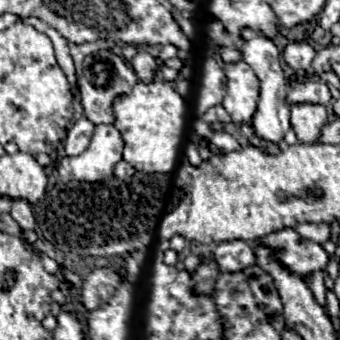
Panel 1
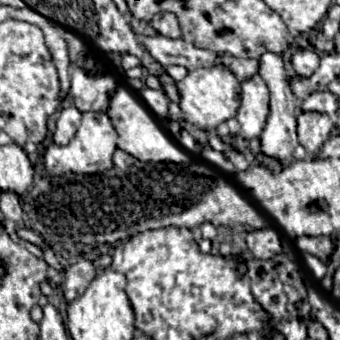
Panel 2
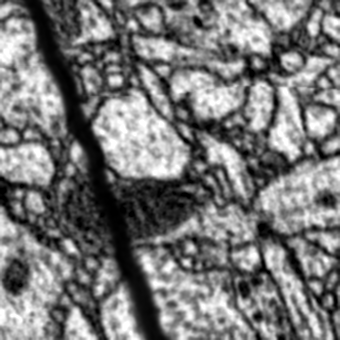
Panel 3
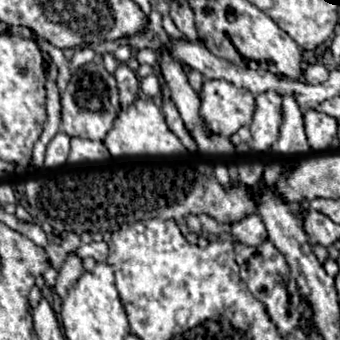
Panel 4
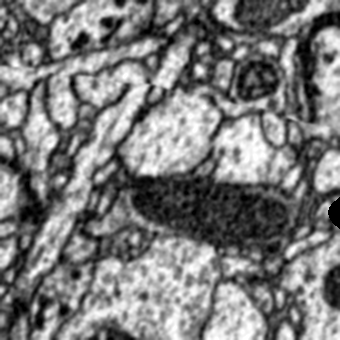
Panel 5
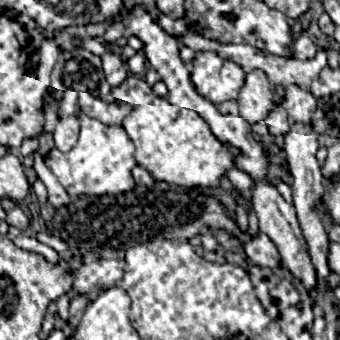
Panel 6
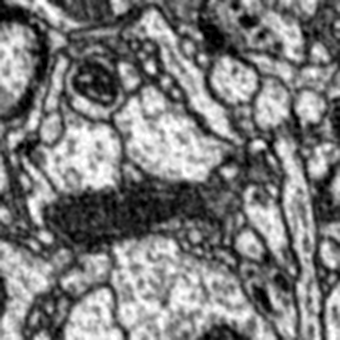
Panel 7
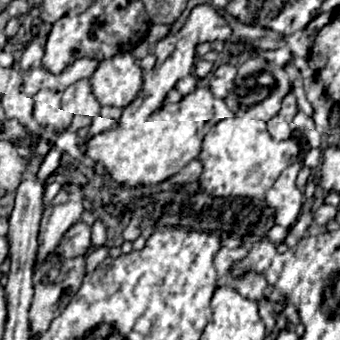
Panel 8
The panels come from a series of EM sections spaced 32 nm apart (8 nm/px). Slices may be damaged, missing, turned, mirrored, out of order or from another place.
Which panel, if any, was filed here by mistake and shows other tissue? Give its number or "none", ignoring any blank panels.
none

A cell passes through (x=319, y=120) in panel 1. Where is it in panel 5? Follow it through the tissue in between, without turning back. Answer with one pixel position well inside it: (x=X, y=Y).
(x=12, y=111)

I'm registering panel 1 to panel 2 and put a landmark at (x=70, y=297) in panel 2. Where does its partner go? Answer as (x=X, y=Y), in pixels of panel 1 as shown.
(x=91, y=308)

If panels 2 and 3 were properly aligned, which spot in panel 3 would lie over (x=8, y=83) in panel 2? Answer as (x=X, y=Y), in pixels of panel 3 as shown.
(x=36, y=78)

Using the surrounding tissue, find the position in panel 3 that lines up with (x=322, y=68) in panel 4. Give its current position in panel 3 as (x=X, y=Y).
(x=297, y=51)

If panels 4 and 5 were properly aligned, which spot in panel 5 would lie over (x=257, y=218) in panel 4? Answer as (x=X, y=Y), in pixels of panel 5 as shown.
(x=71, y=239)

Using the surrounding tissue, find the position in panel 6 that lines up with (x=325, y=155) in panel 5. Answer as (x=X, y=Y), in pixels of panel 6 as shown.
(x=18, y=161)

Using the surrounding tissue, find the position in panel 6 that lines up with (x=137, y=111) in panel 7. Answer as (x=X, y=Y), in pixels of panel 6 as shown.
(x=151, y=116)

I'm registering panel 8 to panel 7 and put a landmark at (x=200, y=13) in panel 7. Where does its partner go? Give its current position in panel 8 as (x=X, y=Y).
(x=152, y=16)

